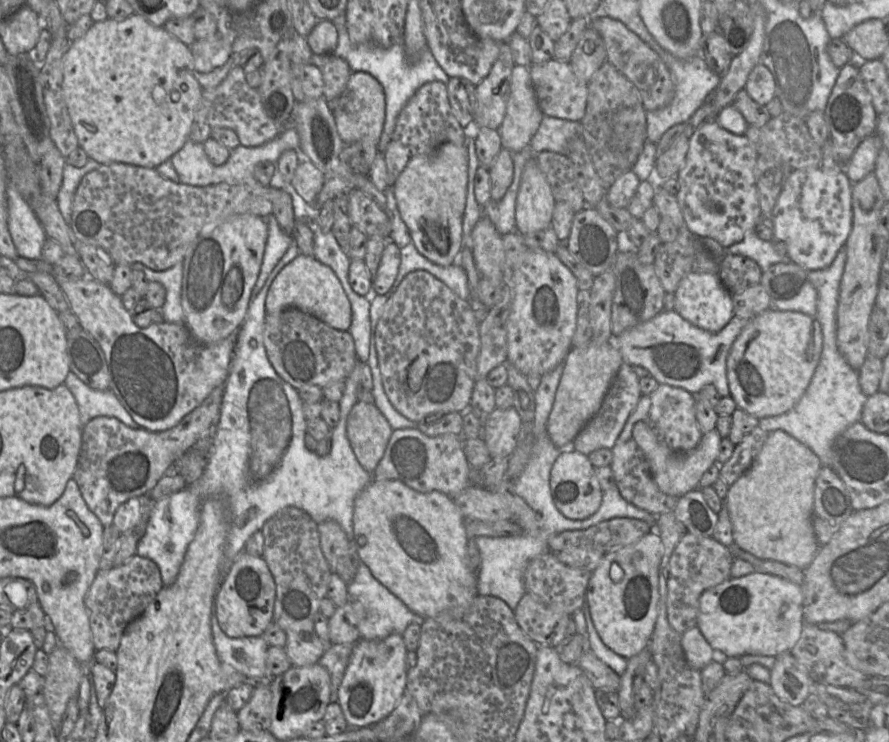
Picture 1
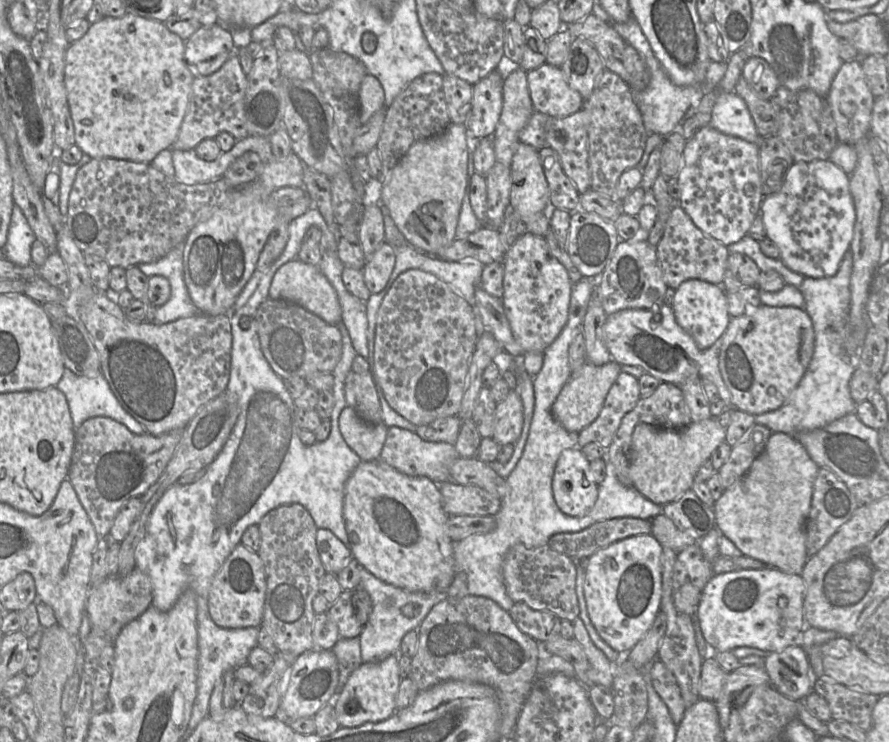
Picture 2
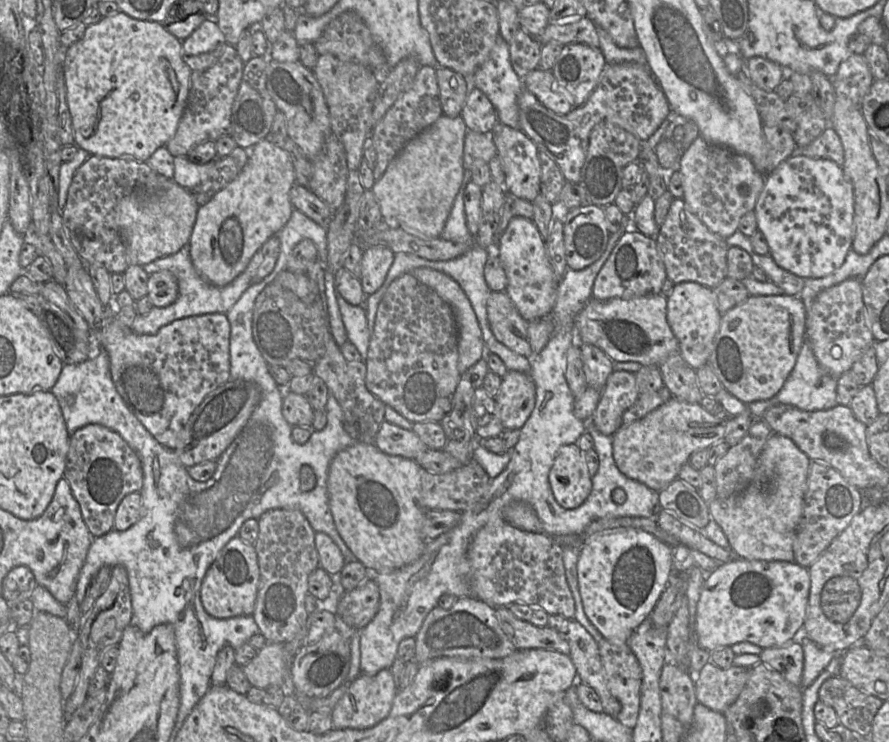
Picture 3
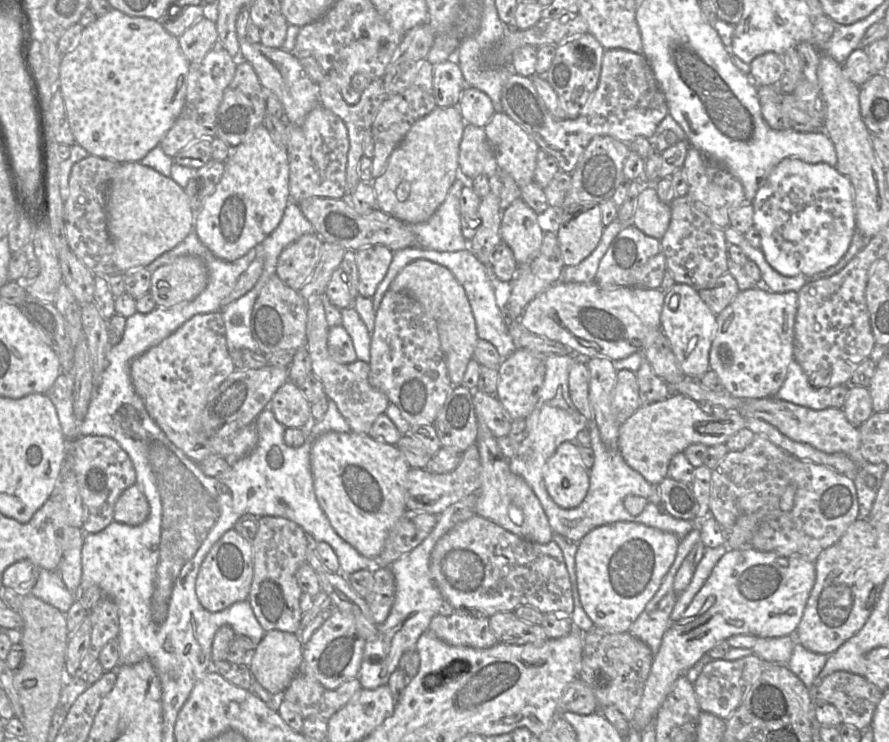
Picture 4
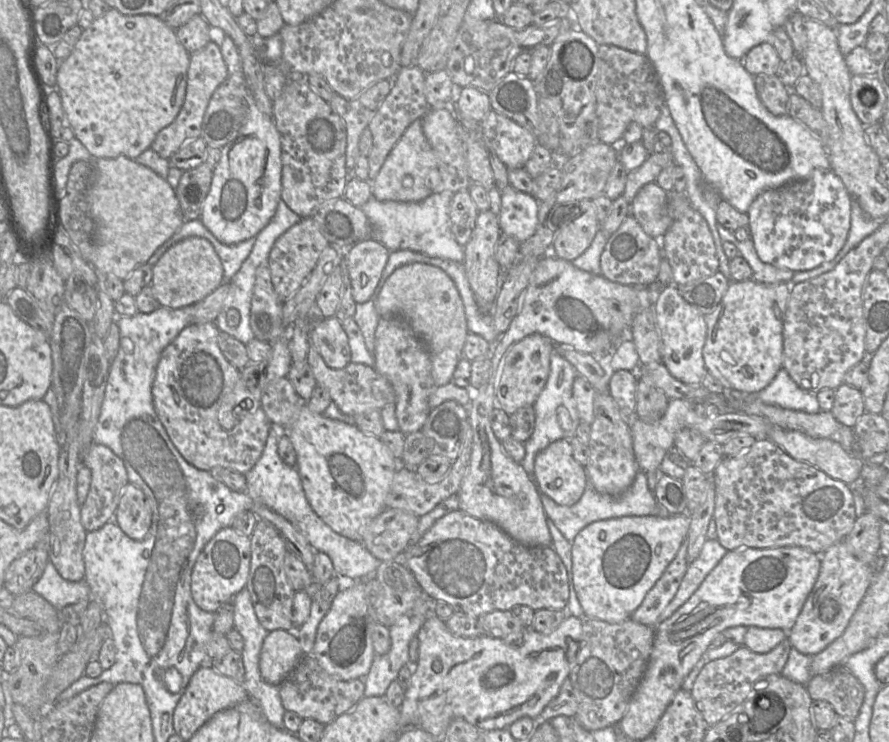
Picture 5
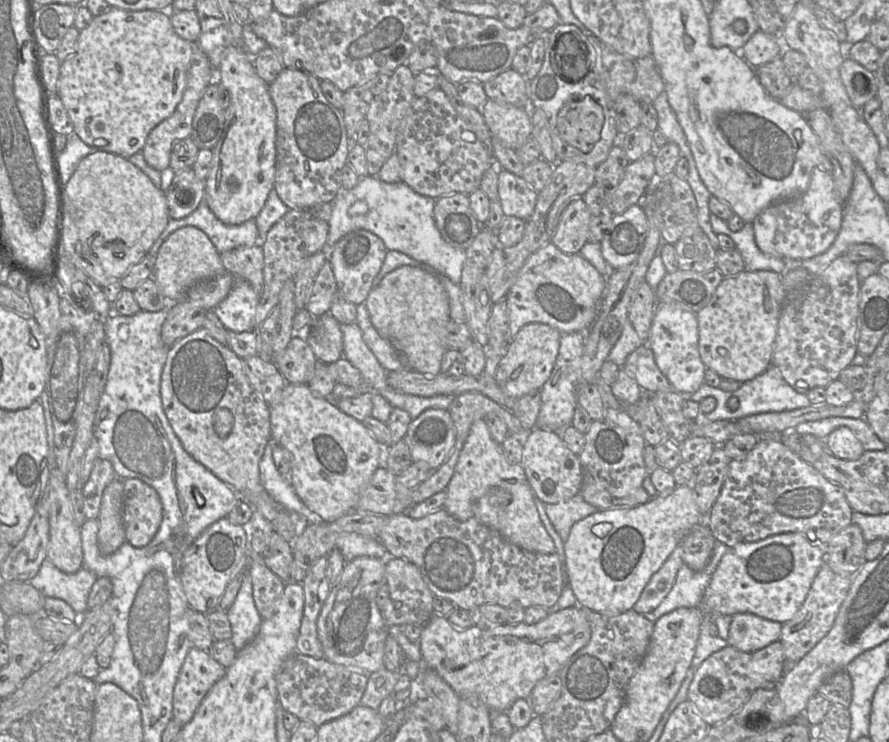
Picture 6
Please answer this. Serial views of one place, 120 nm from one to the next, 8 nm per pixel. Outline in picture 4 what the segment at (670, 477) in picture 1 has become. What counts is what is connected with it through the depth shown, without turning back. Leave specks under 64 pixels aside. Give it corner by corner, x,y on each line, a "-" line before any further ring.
671,394
664,400
640,406
620,425
618,451
628,466
650,484
658,485
668,476
668,466
675,454
683,452
691,444
704,444
707,447
725,444
745,427
745,418
739,413
727,412
723,417
715,417
704,413
690,397

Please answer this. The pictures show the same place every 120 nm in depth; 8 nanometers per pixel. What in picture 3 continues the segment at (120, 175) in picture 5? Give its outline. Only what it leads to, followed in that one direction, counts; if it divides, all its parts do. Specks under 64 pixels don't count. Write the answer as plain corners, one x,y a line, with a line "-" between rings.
160,174
156,185
140,186
126,195
116,208
115,224
125,244
128,264
144,266
178,252
190,241
199,208
191,191

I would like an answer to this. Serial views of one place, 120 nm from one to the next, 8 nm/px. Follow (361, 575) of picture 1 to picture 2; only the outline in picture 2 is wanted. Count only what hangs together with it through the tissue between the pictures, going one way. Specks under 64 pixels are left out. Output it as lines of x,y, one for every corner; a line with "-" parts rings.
366,569
362,570
360,587
369,594
372,601
371,614
360,634
362,663
374,662
399,653
405,634
418,630
433,606
444,600
446,594
444,592
407,591
377,579

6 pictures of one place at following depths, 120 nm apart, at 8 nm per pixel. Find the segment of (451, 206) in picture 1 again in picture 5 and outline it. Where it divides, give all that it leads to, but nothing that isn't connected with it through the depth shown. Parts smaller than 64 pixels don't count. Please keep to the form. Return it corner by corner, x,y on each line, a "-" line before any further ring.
422,118
416,119
388,154
372,183
372,195
379,201
420,202
433,192
428,174
436,167
436,156
422,130

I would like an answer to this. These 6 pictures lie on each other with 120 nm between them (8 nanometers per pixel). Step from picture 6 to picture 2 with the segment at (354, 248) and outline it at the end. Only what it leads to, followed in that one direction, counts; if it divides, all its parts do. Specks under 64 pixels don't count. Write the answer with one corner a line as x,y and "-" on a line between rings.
384,242
363,268
364,282
371,294
378,294
388,283
396,262
395,249

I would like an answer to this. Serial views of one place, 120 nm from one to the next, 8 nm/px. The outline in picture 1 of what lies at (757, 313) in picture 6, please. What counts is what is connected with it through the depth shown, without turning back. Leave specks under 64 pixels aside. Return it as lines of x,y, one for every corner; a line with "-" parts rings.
773,308
759,313
742,329
729,351
726,370
730,396
738,408
757,419
789,411
805,393
819,363
822,347
822,329
815,316

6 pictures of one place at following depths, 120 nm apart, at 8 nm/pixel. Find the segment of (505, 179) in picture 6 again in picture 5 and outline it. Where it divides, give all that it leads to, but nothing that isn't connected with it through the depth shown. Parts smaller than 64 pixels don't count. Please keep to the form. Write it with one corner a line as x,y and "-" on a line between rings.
511,185
501,190
501,210
498,222
501,233
515,238
519,243
529,239
536,231
538,224
539,201
531,194
514,189

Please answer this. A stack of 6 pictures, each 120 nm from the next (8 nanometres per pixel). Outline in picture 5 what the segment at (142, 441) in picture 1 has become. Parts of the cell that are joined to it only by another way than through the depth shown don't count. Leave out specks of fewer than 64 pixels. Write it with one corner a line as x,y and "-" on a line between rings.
93,443
82,454
82,464
91,470
89,491
80,506
81,523
88,532
99,529
114,518
121,494
129,481
123,461
105,445

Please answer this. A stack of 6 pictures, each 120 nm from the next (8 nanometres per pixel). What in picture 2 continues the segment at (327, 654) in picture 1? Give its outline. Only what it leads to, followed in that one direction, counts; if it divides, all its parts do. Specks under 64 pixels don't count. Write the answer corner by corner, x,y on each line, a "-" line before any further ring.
339,636
332,651
337,658
339,669
339,680
335,694
338,697
351,673
362,664
360,637
344,639

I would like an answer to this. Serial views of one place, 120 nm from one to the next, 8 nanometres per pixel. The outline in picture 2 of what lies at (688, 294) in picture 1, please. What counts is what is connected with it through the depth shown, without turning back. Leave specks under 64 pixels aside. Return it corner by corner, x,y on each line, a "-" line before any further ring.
699,279
686,280
675,291
671,305
675,320
701,350
711,347
720,339
729,325
731,317
728,313
726,293
721,285

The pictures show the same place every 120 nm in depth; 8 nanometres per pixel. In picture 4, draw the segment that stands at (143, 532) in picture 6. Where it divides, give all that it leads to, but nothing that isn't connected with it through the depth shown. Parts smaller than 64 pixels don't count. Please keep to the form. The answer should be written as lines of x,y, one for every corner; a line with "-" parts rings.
134,484
125,489
118,497
114,507
114,520
130,526
138,526
146,521
149,515
149,503

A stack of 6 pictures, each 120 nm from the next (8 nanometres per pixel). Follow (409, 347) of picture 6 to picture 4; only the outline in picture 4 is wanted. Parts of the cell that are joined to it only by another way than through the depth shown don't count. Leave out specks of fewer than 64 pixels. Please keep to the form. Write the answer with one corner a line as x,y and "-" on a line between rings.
416,260
395,277
389,289
412,295
420,302
424,311
435,320
449,379
453,386
460,385
479,339
464,288
446,267
428,260

